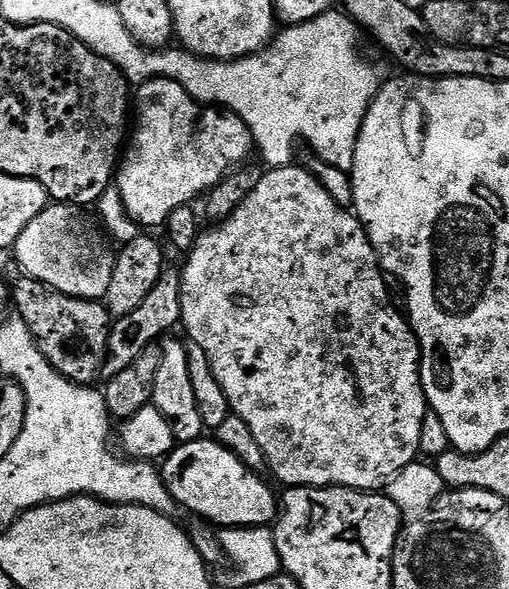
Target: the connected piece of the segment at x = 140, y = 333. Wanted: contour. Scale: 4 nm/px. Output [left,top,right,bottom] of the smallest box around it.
[99,269,181,377]

